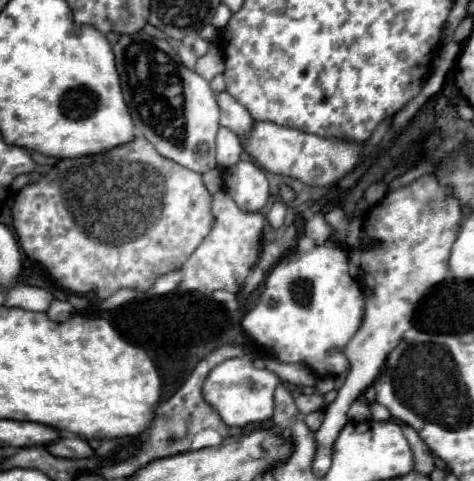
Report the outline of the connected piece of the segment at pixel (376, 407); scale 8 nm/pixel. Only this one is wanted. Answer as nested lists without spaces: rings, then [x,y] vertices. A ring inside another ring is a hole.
[[[373,402],[373,404],[369,404],[369,408],[371,408],[371,414],[373,414],[373,420],[377,420],[377,422],[387,422],[387,420],[391,420],[391,412],[389,412],[385,406]]]

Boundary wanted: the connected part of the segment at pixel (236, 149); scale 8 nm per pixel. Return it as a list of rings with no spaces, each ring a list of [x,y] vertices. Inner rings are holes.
[[[219,128],[217,134],[217,164],[219,168],[229,168],[241,160],[243,146],[237,134],[233,134],[229,128]]]

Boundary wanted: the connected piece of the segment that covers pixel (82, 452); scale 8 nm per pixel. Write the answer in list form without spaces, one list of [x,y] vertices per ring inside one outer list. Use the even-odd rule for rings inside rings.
[[[63,434],[57,442],[49,444],[47,450],[53,456],[59,458],[67,458],[67,460],[81,460],[81,458],[91,458],[95,454],[95,450],[91,450],[89,442],[81,436],[75,434]]]

